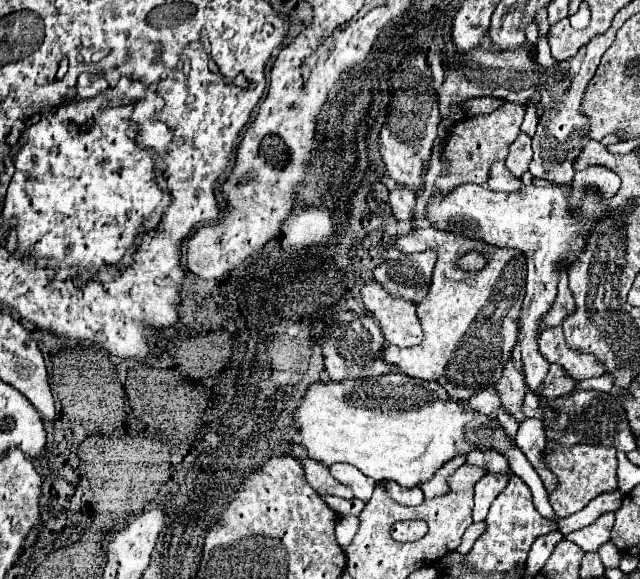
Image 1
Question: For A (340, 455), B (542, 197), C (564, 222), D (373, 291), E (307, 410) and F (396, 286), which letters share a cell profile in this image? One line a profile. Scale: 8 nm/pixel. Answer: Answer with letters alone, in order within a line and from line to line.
A E
B C
D
F

